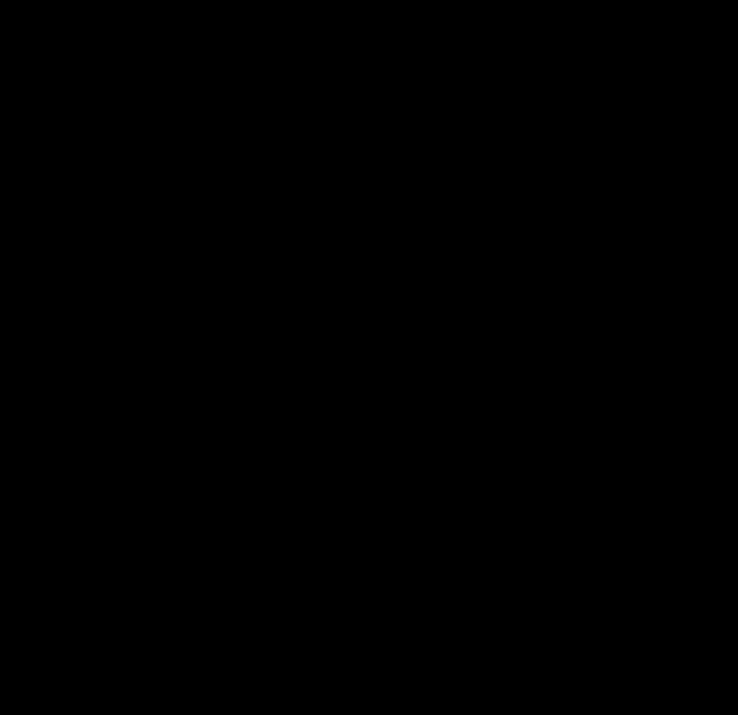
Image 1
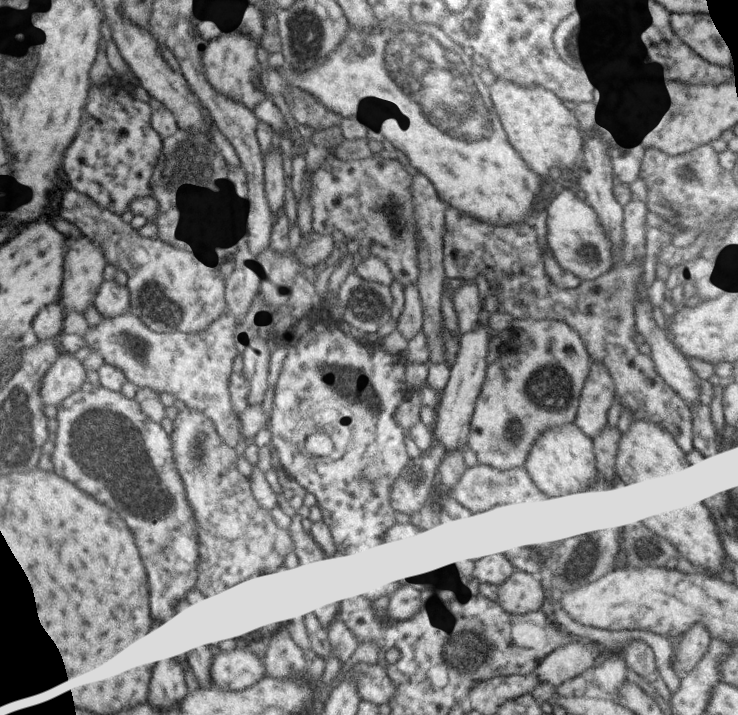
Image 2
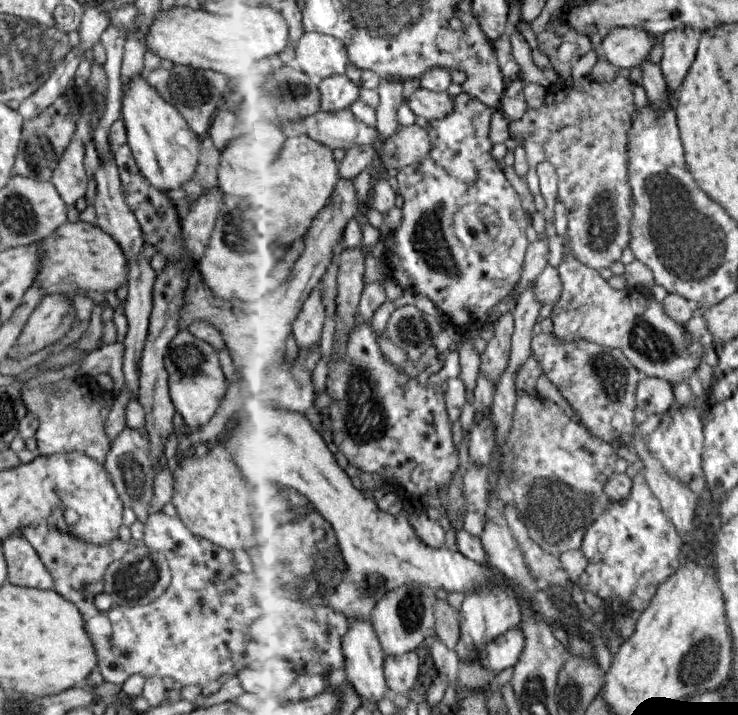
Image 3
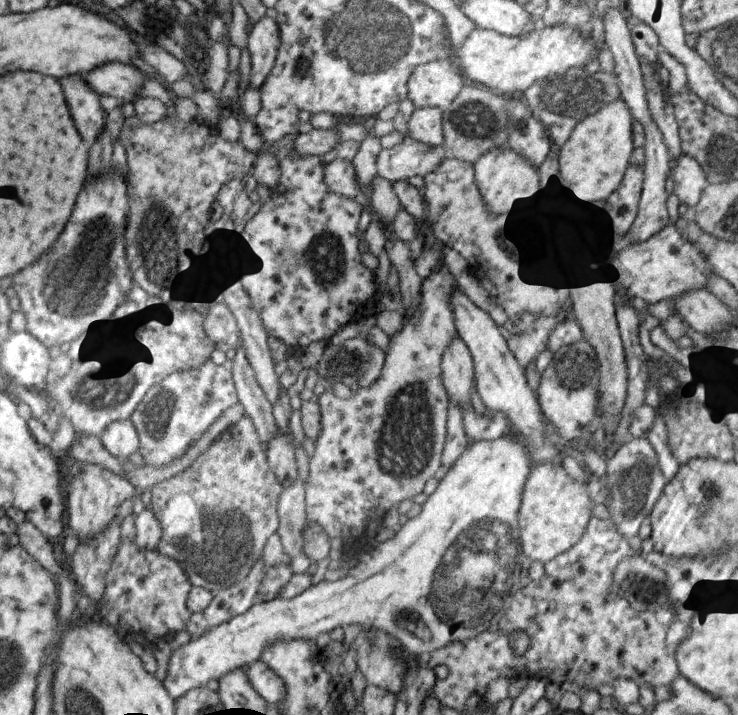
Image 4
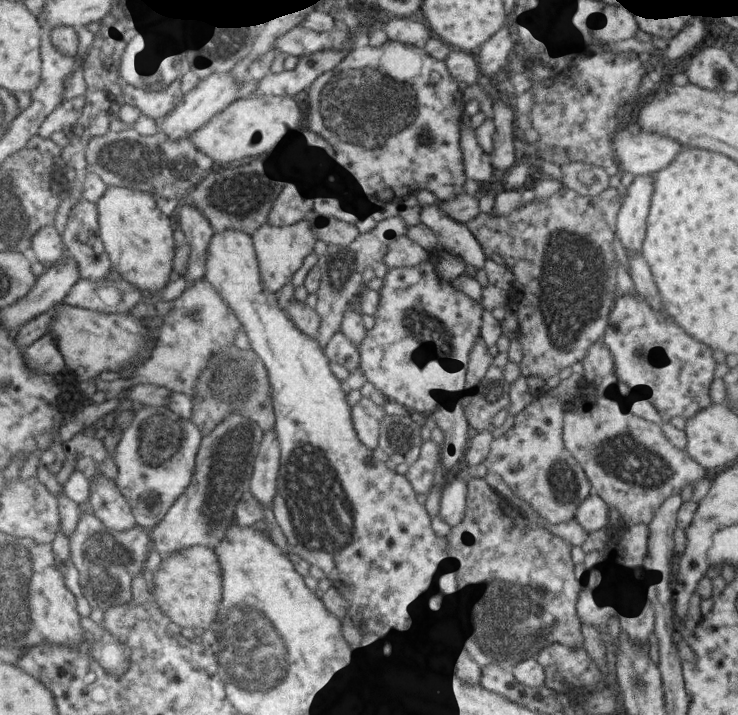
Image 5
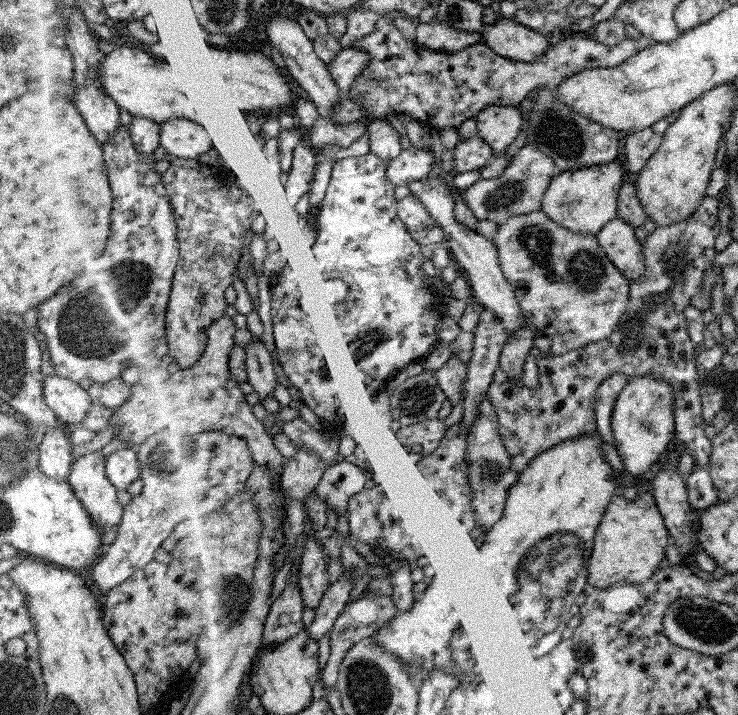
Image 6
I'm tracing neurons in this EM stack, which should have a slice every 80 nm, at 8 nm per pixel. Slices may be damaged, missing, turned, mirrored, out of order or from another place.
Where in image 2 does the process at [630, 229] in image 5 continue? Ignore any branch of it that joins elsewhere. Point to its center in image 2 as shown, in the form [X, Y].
[169, 684]

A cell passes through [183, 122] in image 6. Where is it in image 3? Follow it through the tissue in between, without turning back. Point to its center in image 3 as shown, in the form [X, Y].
[623, 47]

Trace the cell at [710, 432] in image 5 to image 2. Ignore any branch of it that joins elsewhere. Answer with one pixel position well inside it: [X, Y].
[68, 374]

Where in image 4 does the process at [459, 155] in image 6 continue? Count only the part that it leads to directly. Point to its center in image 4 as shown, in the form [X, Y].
[426, 126]

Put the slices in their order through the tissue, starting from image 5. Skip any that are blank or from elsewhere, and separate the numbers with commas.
5, 4, 3, 2, 6

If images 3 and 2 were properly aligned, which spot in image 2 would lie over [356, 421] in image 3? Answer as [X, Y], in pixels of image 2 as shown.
[398, 203]

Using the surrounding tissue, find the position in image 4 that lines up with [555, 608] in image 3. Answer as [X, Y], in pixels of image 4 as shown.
[221, 644]

